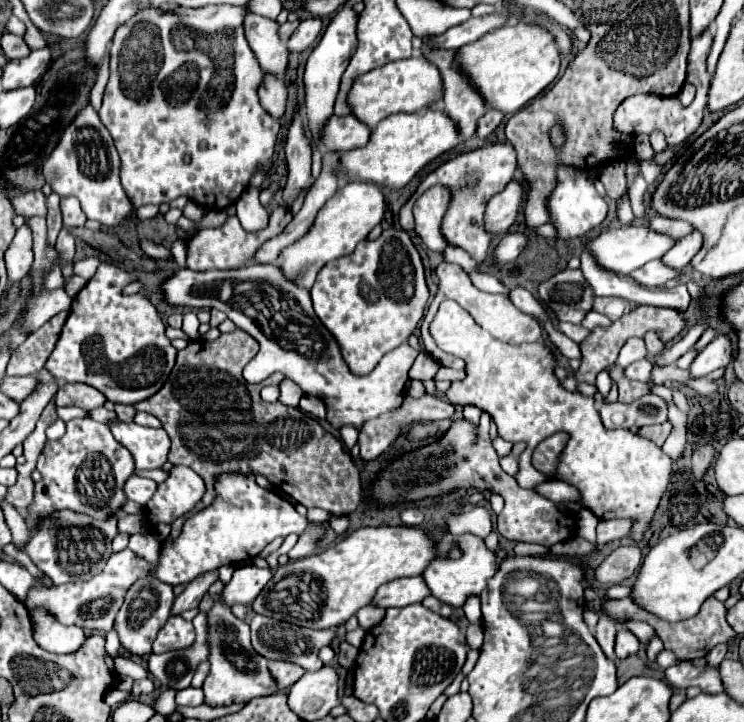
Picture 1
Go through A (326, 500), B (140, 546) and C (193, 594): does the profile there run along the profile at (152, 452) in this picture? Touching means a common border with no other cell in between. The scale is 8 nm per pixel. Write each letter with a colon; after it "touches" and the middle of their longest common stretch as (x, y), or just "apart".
A: touches (169, 439)
B: apart
C: apart

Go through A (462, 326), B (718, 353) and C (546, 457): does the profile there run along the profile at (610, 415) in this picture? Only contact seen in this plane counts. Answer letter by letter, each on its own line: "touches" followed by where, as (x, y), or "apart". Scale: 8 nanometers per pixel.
A: touches (605, 426)
B: apart
C: apart

